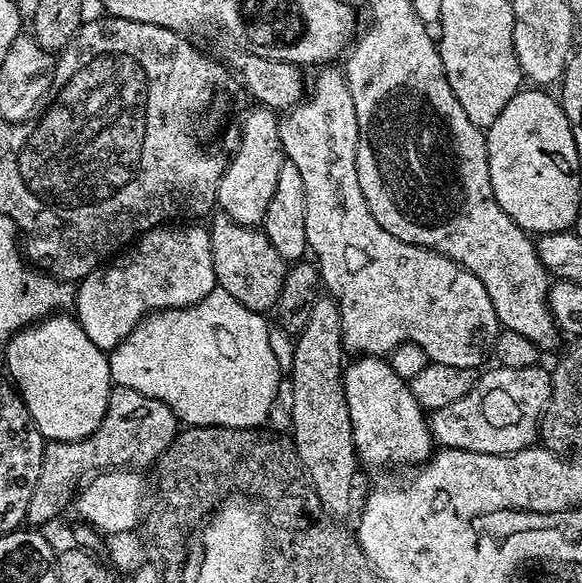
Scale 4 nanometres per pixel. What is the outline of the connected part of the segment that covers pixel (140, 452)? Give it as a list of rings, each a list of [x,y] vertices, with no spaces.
[[[112,385],[105,416],[88,438],[76,442],[46,443],[43,471],[39,474],[39,483],[29,500],[26,521],[32,527],[42,528],[47,522],[60,517],[62,510],[72,505],[77,487],[92,472],[143,468],[139,466],[147,465],[150,467],[158,462],[180,429],[179,419],[161,400],[153,400],[141,392],[133,392],[133,388]]]

